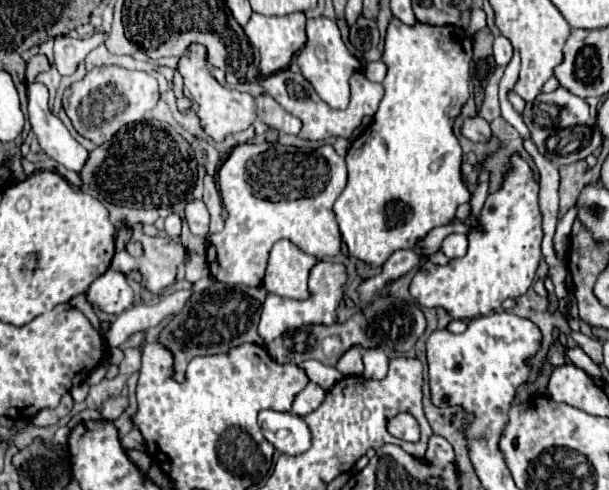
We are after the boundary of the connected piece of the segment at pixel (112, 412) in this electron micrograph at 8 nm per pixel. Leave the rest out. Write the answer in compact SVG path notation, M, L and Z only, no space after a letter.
M122 395L118 399L108 399L101 409L102 418L106 419L106 421L114 421L116 417L122 415L122 411L126 407L128 407L128 399L122 397Z

